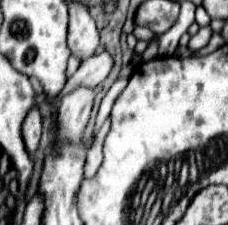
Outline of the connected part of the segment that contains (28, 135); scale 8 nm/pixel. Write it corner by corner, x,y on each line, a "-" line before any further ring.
33,107
27,113
27,119
23,121
23,143
27,147
27,151
33,155
35,149
39,147
39,139
41,139
41,115
39,111

